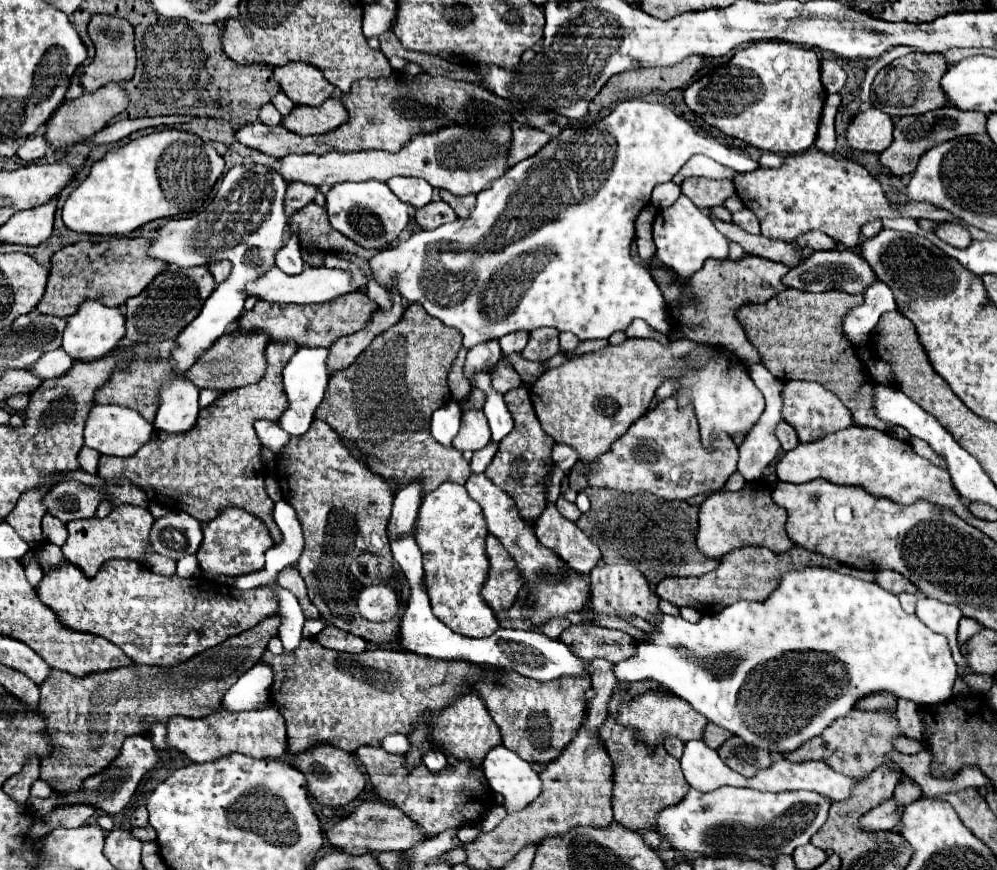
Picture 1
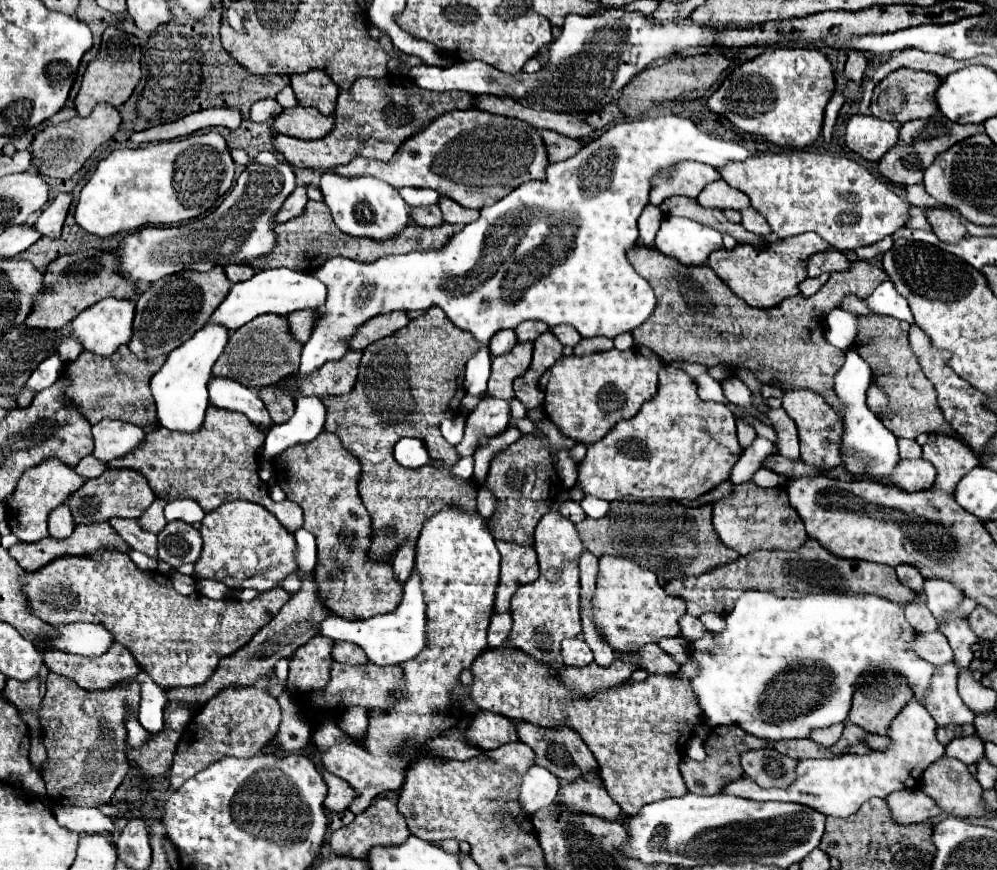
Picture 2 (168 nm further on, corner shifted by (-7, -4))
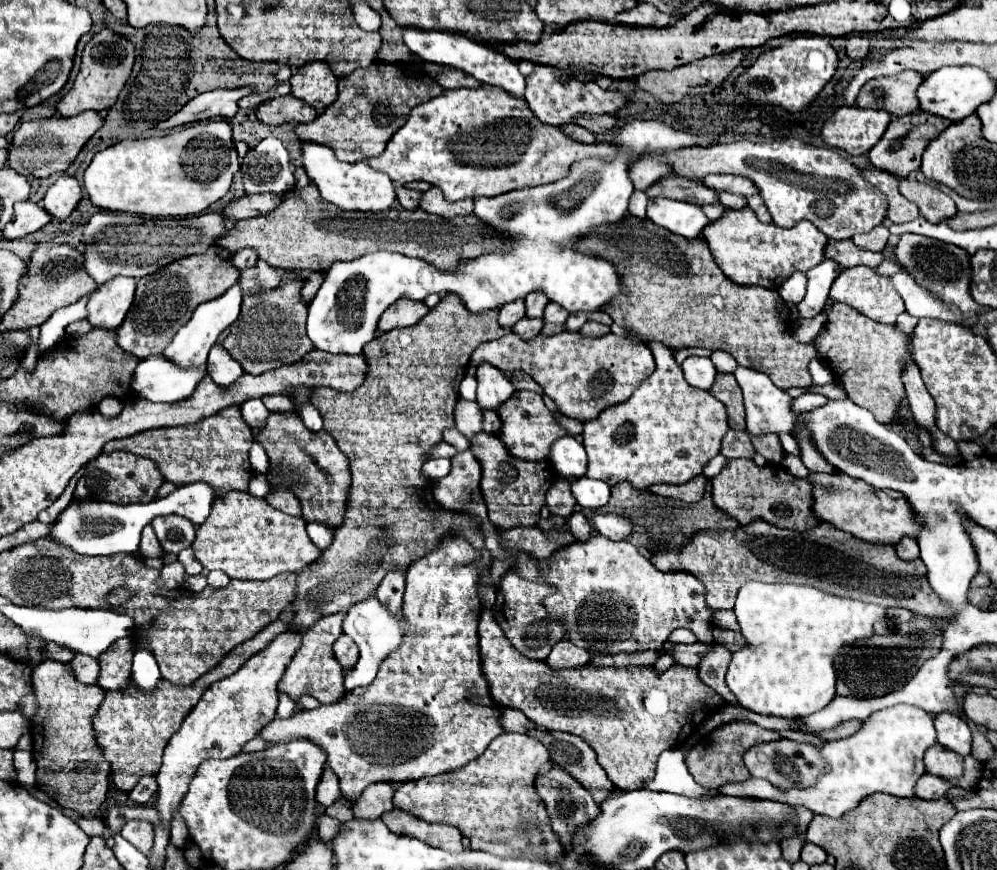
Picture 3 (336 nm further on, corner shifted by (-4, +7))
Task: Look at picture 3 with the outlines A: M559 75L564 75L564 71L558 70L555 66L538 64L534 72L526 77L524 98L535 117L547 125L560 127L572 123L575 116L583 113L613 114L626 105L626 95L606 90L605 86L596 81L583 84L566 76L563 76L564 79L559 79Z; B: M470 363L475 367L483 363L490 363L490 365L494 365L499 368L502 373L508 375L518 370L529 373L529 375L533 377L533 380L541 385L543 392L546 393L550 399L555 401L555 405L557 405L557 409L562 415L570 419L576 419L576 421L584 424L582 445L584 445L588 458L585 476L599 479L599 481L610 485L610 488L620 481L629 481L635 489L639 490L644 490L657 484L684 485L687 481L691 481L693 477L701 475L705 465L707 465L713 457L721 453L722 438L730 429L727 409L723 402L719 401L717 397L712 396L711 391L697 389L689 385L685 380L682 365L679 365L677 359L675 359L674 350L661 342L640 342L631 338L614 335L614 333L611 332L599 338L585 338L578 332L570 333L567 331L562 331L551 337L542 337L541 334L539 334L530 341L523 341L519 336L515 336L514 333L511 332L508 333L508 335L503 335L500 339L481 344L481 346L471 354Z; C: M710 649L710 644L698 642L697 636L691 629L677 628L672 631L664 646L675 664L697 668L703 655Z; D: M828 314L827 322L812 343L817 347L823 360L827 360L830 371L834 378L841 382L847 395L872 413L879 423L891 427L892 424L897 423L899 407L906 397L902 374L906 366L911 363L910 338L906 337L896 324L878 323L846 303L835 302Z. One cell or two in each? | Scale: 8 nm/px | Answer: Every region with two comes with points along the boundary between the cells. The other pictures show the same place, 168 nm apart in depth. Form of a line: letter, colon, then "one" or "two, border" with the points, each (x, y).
A: one
B: two, border (647, 343), (655, 364), (652, 372), (625, 400), (607, 406), (595, 418), (584, 424)
C: two, border (697, 642), (674, 643), (665, 650)
D: one

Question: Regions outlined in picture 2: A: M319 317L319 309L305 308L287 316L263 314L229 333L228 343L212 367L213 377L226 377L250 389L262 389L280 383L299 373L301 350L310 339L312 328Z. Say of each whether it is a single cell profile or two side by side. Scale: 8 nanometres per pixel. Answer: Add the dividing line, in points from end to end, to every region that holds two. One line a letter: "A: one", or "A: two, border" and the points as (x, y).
A: two, border (287, 316), (286, 321), (289, 324), (290, 334), (302, 345)

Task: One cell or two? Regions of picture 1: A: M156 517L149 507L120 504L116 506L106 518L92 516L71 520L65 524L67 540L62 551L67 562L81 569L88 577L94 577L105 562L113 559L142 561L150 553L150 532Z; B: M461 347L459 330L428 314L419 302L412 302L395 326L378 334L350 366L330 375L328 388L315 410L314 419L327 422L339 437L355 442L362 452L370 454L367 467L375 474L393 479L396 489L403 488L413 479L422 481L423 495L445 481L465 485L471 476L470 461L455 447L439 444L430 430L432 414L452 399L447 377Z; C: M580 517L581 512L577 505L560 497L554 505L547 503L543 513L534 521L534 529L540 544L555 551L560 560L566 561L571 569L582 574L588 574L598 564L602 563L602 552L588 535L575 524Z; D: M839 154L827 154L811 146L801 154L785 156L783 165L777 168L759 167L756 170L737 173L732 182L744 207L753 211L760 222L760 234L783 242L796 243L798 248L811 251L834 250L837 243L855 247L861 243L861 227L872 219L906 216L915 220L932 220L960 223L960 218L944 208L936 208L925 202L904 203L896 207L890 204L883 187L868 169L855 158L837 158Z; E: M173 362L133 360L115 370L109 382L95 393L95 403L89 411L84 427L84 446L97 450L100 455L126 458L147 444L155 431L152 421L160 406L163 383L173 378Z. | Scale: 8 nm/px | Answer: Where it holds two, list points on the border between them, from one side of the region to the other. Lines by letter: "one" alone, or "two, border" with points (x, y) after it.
A: one
B: one
C: two, border (554, 505), (562, 515), (574, 522)
D: two, border (796, 242), (806, 231), (816, 229), (826, 233), (836, 243)
E: two, border (96, 403), (126, 405), (135, 409), (144, 419), (151, 421)

